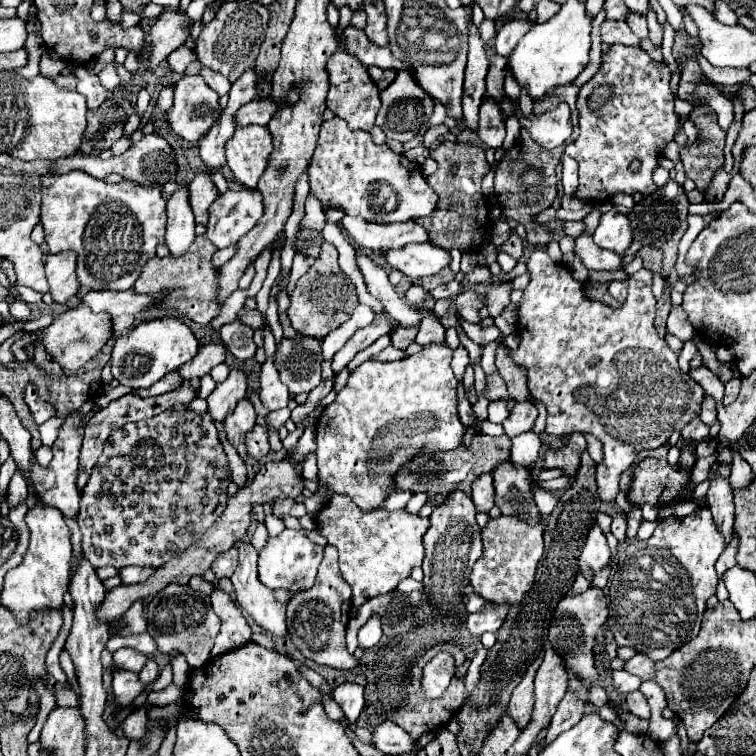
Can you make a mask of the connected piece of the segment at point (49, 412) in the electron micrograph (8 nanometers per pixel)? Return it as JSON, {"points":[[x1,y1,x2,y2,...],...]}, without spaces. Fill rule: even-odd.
{"points":[[27,384,25,388,25,404,29,406,33,418,37,424,43,424,45,420,53,418,55,416,55,410,51,404,45,404,37,394,35,394,35,386,33,384]]}

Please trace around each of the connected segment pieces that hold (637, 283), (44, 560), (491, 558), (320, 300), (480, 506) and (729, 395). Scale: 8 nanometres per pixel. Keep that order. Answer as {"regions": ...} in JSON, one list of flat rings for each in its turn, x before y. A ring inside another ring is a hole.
{"regions":[[[535,250,531,254,527,270,531,280,523,290,517,322,521,344,517,350,507,348,509,358,525,370,533,398,547,408,549,434,589,432,603,442,603,460,597,464,595,482,599,498,607,504,615,504,621,474,633,464,641,450,663,446,673,432,683,430,699,416,705,390,687,372,681,372,675,352,657,334,649,270,643,268,629,278,629,296,617,310,587,298,583,282,575,280,567,266,553,262,545,250]],[[39,504,27,512,25,518,31,538,29,548,25,552,23,562,7,572,5,586,1,590,1,606,13,612,19,624,29,624,31,614,47,612,47,610,61,610,63,596,69,590,69,558,71,558,71,532,63,522,63,516,57,508,47,506,39,508]],[[517,516,489,518,487,526,481,530,483,556,475,562,469,576,475,594,493,604,521,604,533,588,537,564,544,553,543,533,543,522,529,524]],[[325,242,321,246,319,260,315,260,315,264,295,284,295,292,291,296,291,322,297,328,297,332,303,336,305,336,305,332,309,332,309,326,311,326,313,338,317,338,317,340,325,338,331,330,335,330,337,326,347,322,351,318,353,310,359,306,355,286,351,284,349,276,341,270,337,258,339,258,337,248,329,242],[303,314,311,314,311,322,309,322,309,316,303,316]],[[483,474,473,484,473,502,479,512,489,512,493,508,495,488,493,488,493,476]],[[731,378,729,382,725,382,725,396,723,396,723,406,727,406,729,402,733,402,739,394,739,384,741,380,739,378]]]}

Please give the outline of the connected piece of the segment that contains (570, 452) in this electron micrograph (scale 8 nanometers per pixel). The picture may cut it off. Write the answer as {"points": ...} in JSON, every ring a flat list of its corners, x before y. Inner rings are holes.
{"points":[[573,434,567,442,567,446,563,448,549,448,547,450,547,456,545,456,545,468,551,470,551,468,557,468,561,470,571,482,575,480,577,476,577,470,579,470,579,464,581,464,581,452,587,448,587,442,585,442,585,436,583,434]]}

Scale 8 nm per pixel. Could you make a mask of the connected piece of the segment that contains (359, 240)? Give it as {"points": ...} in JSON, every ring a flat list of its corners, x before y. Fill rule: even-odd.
{"points":[[343,216,341,226,347,230,349,238,355,240,359,248,367,250,391,250,403,248,411,242,427,242,427,230,417,222,401,224,371,224,363,218]]}

